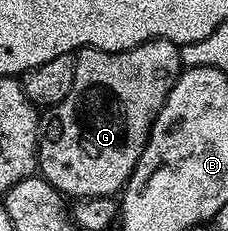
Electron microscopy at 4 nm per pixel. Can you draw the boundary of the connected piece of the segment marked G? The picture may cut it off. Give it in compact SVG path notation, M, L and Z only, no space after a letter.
M148 41L139 47L131 47L127 51L112 53L102 49L79 49L76 54L75 63L75 83L71 83L71 92L63 103L52 105L50 109L44 110L43 116L39 121L39 132L37 135L37 164L40 176L50 182L66 198L80 199L83 197L112 197L120 194L128 183L129 177L135 171L135 163L139 163L139 155L143 155L143 147L147 147L149 142L149 132L167 99L167 95L175 87L178 77L183 72L183 64L180 59L179 47L173 41Z

